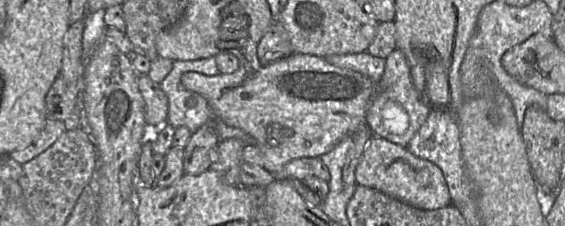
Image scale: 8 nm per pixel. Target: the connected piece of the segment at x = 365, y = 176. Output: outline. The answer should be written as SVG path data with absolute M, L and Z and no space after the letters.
M372 136L355 170L357 185L379 190L416 208L433 210L451 204L442 170L434 163L413 155L407 147Z

